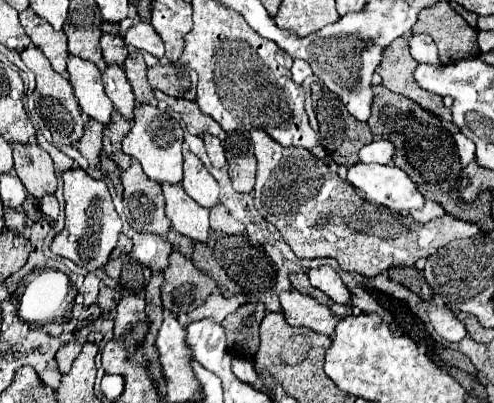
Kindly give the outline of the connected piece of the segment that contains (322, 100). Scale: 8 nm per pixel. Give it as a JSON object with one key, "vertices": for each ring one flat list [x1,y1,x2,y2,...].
{"vertices":[[317,81,317,83,311,85,311,93,313,93,313,109,315,109,315,115,317,115,317,121,319,121,319,135,321,135,319,143,325,149,325,153,335,163,345,165,345,167,351,167,351,165,359,163,359,149,363,145,367,145,369,141,373,141,369,125,357,121,345,109,345,105,341,103,341,99,333,91,329,91,321,81]]}

